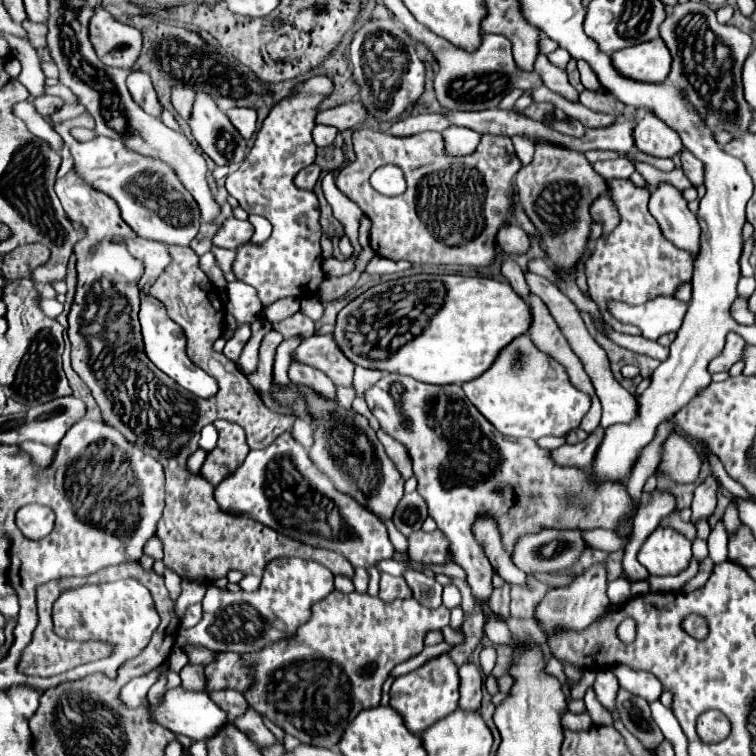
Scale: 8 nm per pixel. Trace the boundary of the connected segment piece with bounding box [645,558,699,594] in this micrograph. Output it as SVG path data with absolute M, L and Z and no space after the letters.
M693 558L691 560L691 564L689 564L689 568L683 572L683 574L677 574L677 576L671 576L671 578L655 578L655 576L649 576L649 578L645 578L647 582L649 582L649 588L651 588L651 592L663 592L663 594L667 594L667 592L679 592L679 588L689 580L689 578L693 578L695 574L697 574L697 568L699 568L699 562Z

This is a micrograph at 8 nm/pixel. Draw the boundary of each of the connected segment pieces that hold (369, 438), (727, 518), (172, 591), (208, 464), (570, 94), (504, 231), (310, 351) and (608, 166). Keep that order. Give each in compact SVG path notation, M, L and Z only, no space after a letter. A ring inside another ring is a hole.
M283 342L275 356L273 384L279 390L285 390L285 388L297 390L307 402L307 410L311 414L313 430L315 430L313 432L315 442L309 450L311 462L317 464L319 472L323 472L339 492L351 496L353 500L357 500L357 504L361 504L363 508L367 508L381 520L393 518L393 512L395 512L399 500L403 498L403 478L401 478L399 470L395 468L395 464L385 454L385 448L377 440L377 434L369 426L367 418L363 418L361 414L357 414L353 410L341 408L337 400L327 400L327 398L319 396L317 392L313 392L313 388L293 384L287 376L289 364L291 364L291 358L287 352L287 342ZM281 350L285 350L285 352L281 352Z
M735 500L729 502L729 506L727 506L727 510L725 510L725 516L723 516L723 522L725 522L729 534L731 534L737 526L741 526L741 520L739 520L739 512L737 512L737 504L735 504Z
M165 570L165 586L167 586L167 590L169 590L169 596L171 596L171 600L177 600L179 598L179 588L181 588L181 582L179 582L179 576L173 572L173 570Z
M217 420L213 424L219 432L219 442L209 452L209 456L201 468L201 474L213 486L217 486L243 464L243 460L249 454L249 446L245 440L245 432L237 424L231 424L227 420Z
M539 54L535 60L535 72L543 78L545 86L553 92L559 92L561 96L565 96L571 102L577 102L577 90L569 84L567 80L567 72L553 66L545 54Z
M503 224L501 230L499 230L499 234L497 234L497 240L503 246L503 252L509 254L509 256L523 254L529 248L527 234L517 224Z
M315 334L313 338L299 344L293 352L293 360L305 360L305 364L315 366L335 382L349 386L353 382L353 362L341 352L333 334Z
M619 156L617 160L605 160L605 162L595 162L593 170L601 174L605 180L611 178L629 178L635 172L635 164L627 160L625 156Z

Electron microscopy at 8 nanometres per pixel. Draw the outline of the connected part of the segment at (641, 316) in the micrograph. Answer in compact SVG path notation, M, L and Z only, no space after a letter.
M657 296L641 306L627 306L611 301L608 307L617 320L635 324L641 328L645 338L657 340L663 334L679 330L689 304L677 300L675 296Z

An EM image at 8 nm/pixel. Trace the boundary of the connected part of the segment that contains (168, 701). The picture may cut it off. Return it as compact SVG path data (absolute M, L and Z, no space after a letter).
M183 686L175 688L175 690L167 690L163 702L157 708L149 706L149 712L153 714L153 720L157 720L161 726L165 726L177 734L189 736L195 742L217 736L229 724L227 714L207 696L207 692L189 692Z

